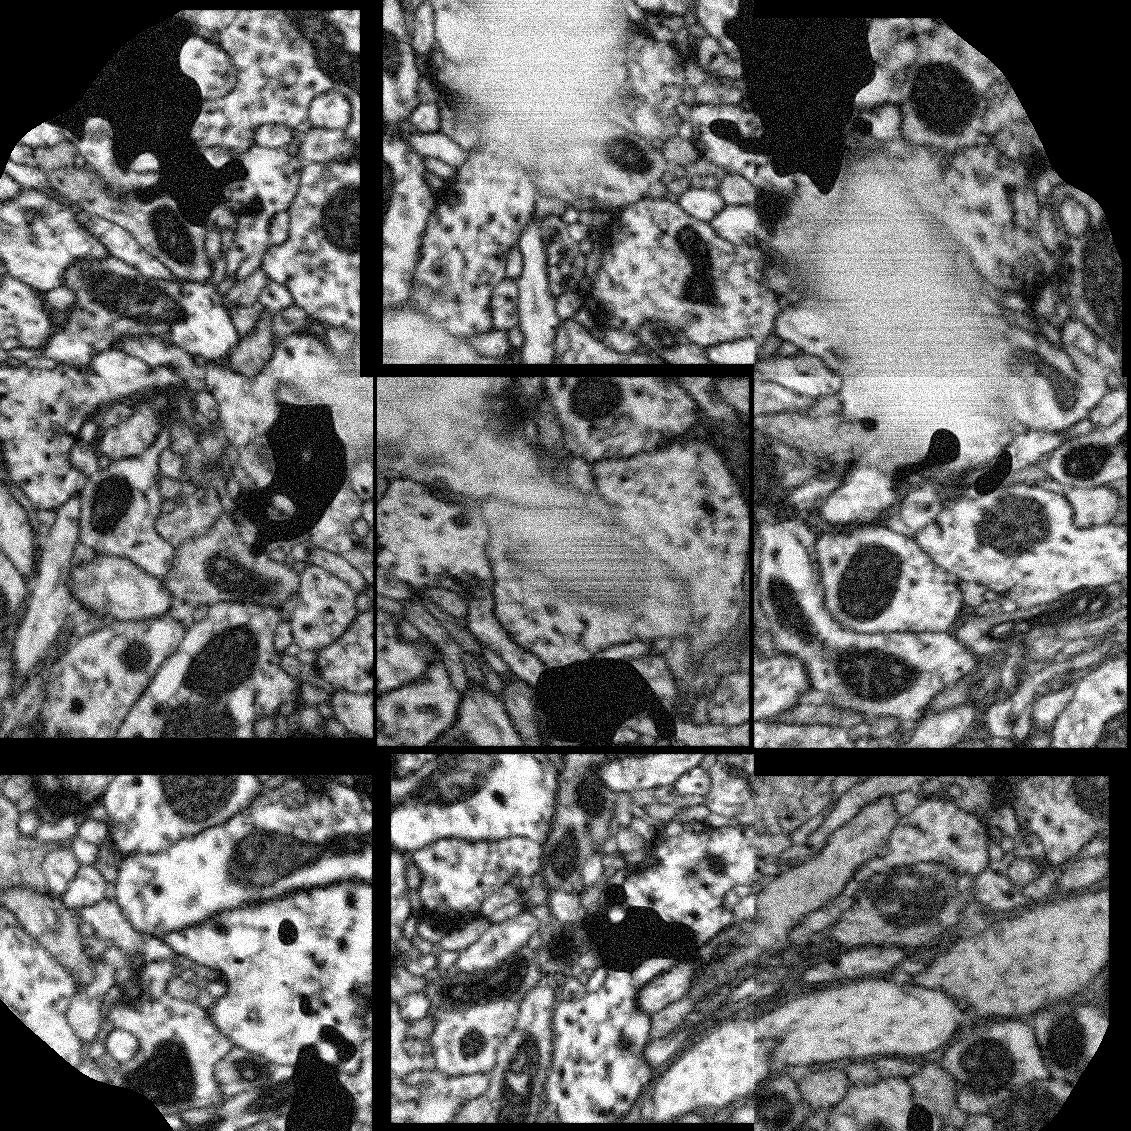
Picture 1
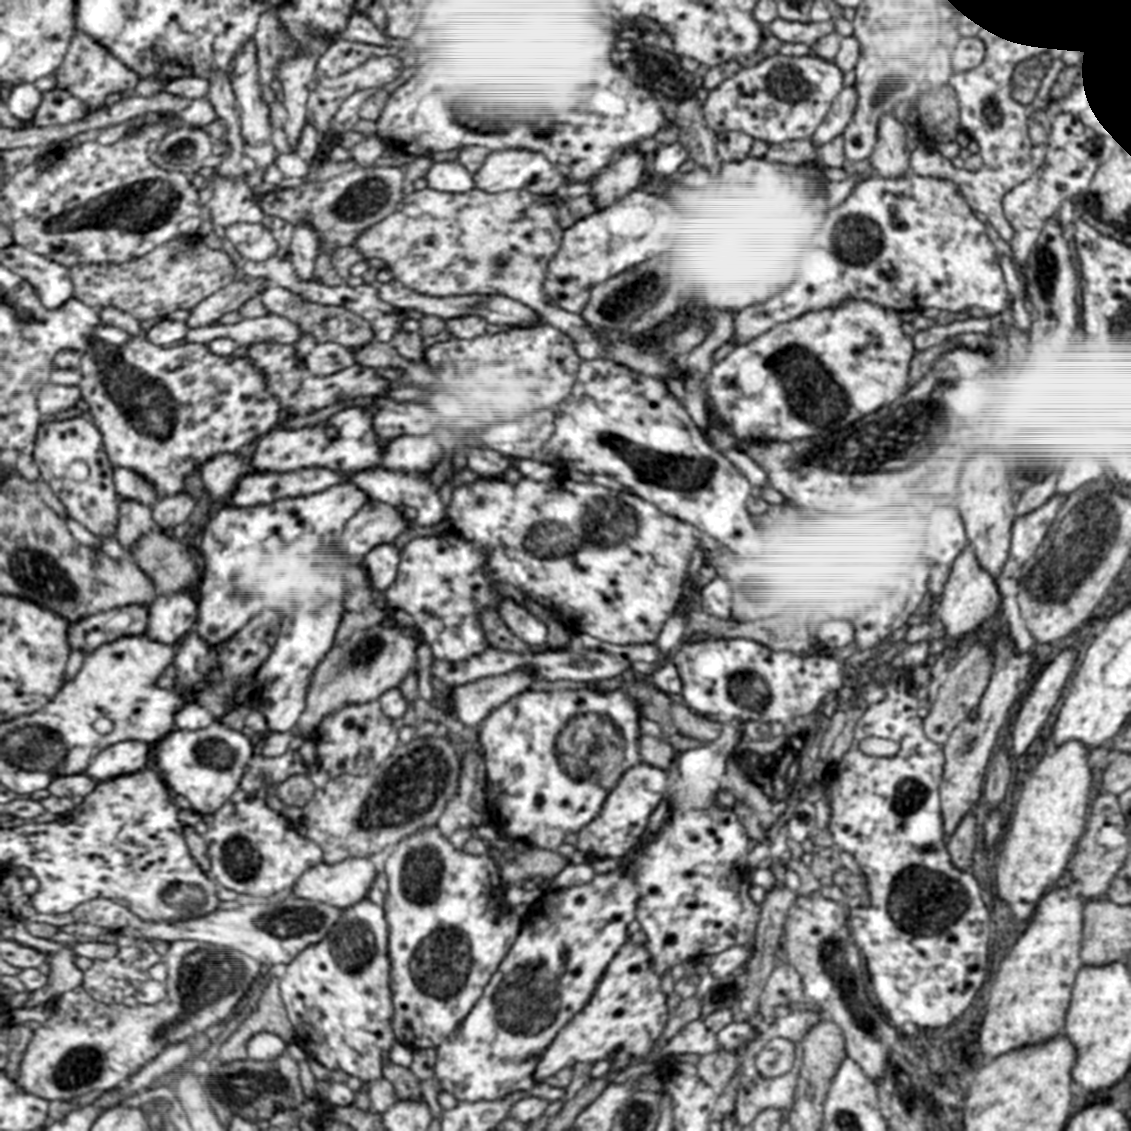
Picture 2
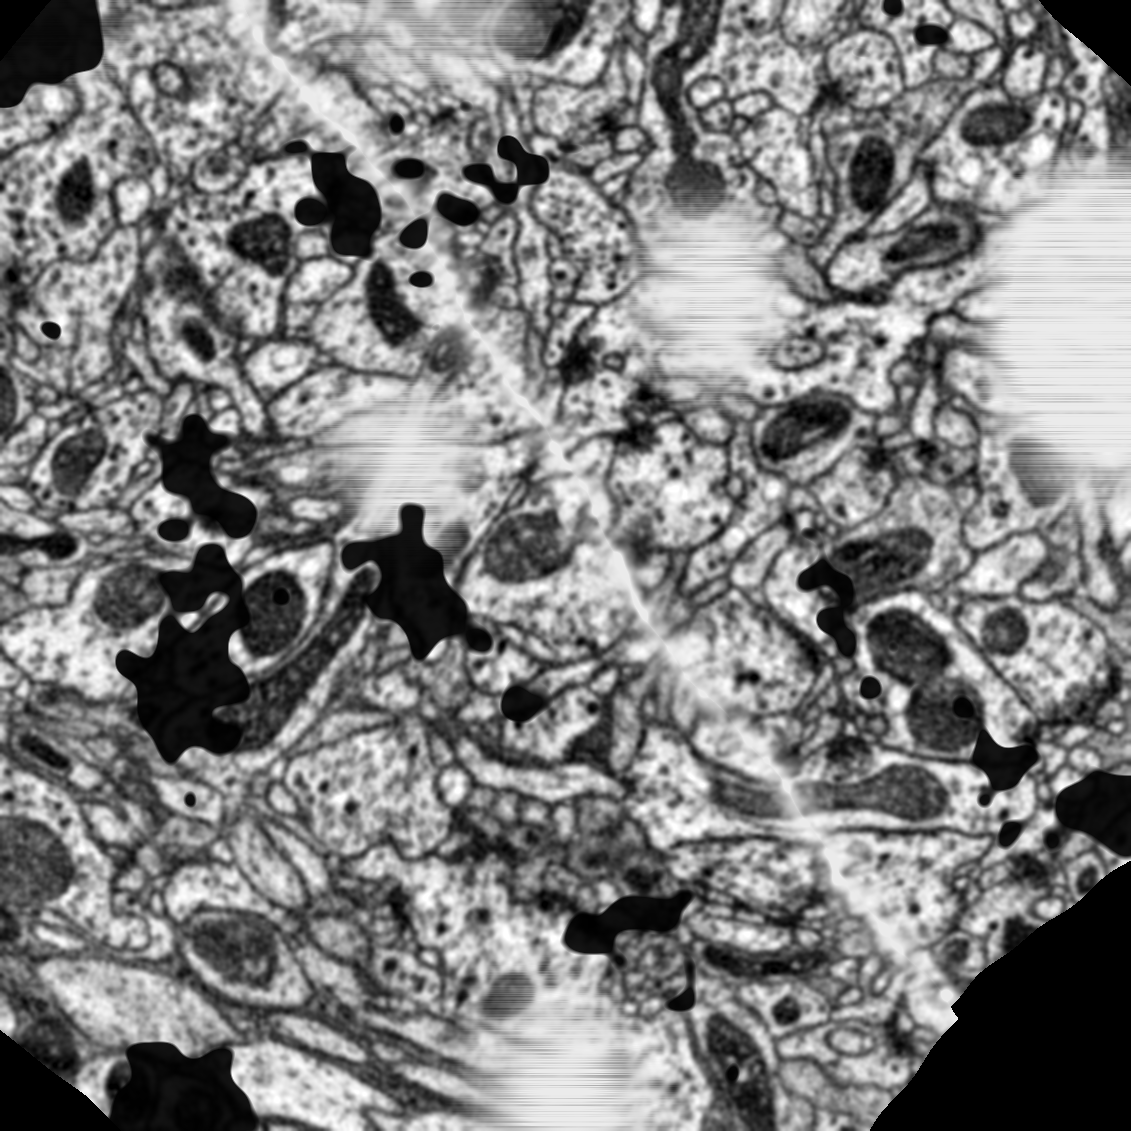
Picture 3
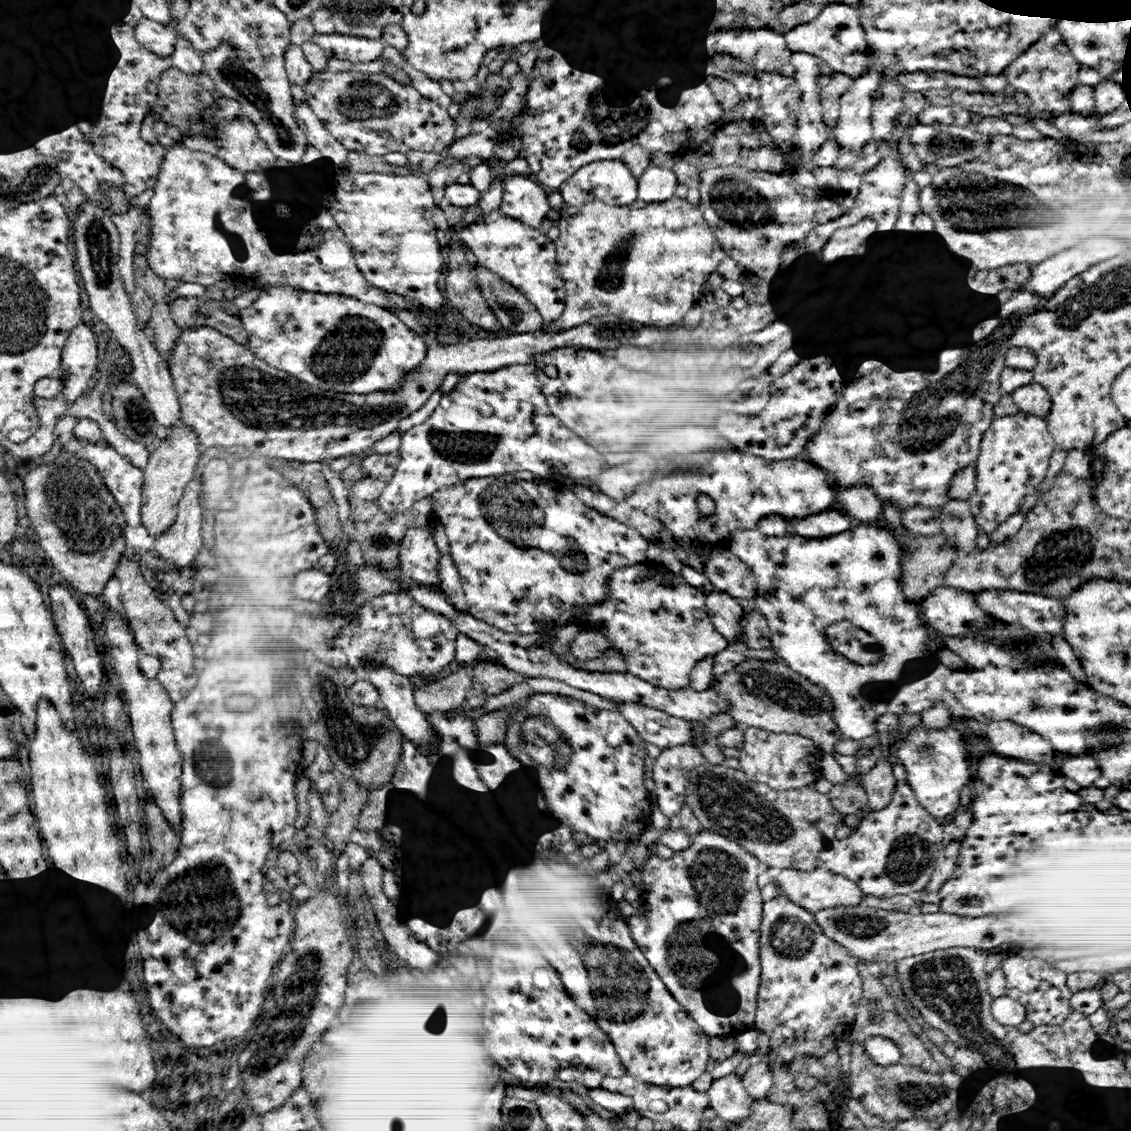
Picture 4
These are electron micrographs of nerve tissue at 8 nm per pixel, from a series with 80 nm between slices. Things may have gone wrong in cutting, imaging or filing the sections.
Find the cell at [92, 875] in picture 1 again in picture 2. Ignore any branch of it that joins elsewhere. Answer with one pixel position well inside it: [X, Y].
[408, 1120]

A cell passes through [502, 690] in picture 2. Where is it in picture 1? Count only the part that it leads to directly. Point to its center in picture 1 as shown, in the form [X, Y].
[325, 559]

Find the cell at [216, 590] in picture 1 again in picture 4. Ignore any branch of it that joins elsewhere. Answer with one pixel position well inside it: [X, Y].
[787, 828]

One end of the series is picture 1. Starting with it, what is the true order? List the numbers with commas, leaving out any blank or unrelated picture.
1, 3, 4, 2

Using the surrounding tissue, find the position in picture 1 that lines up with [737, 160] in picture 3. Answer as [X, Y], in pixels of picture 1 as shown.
[305, 193]

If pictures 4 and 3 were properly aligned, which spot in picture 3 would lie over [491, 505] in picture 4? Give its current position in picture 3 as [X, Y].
[509, 561]

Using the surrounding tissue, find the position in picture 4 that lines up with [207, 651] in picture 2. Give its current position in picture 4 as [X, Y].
[914, 646]

